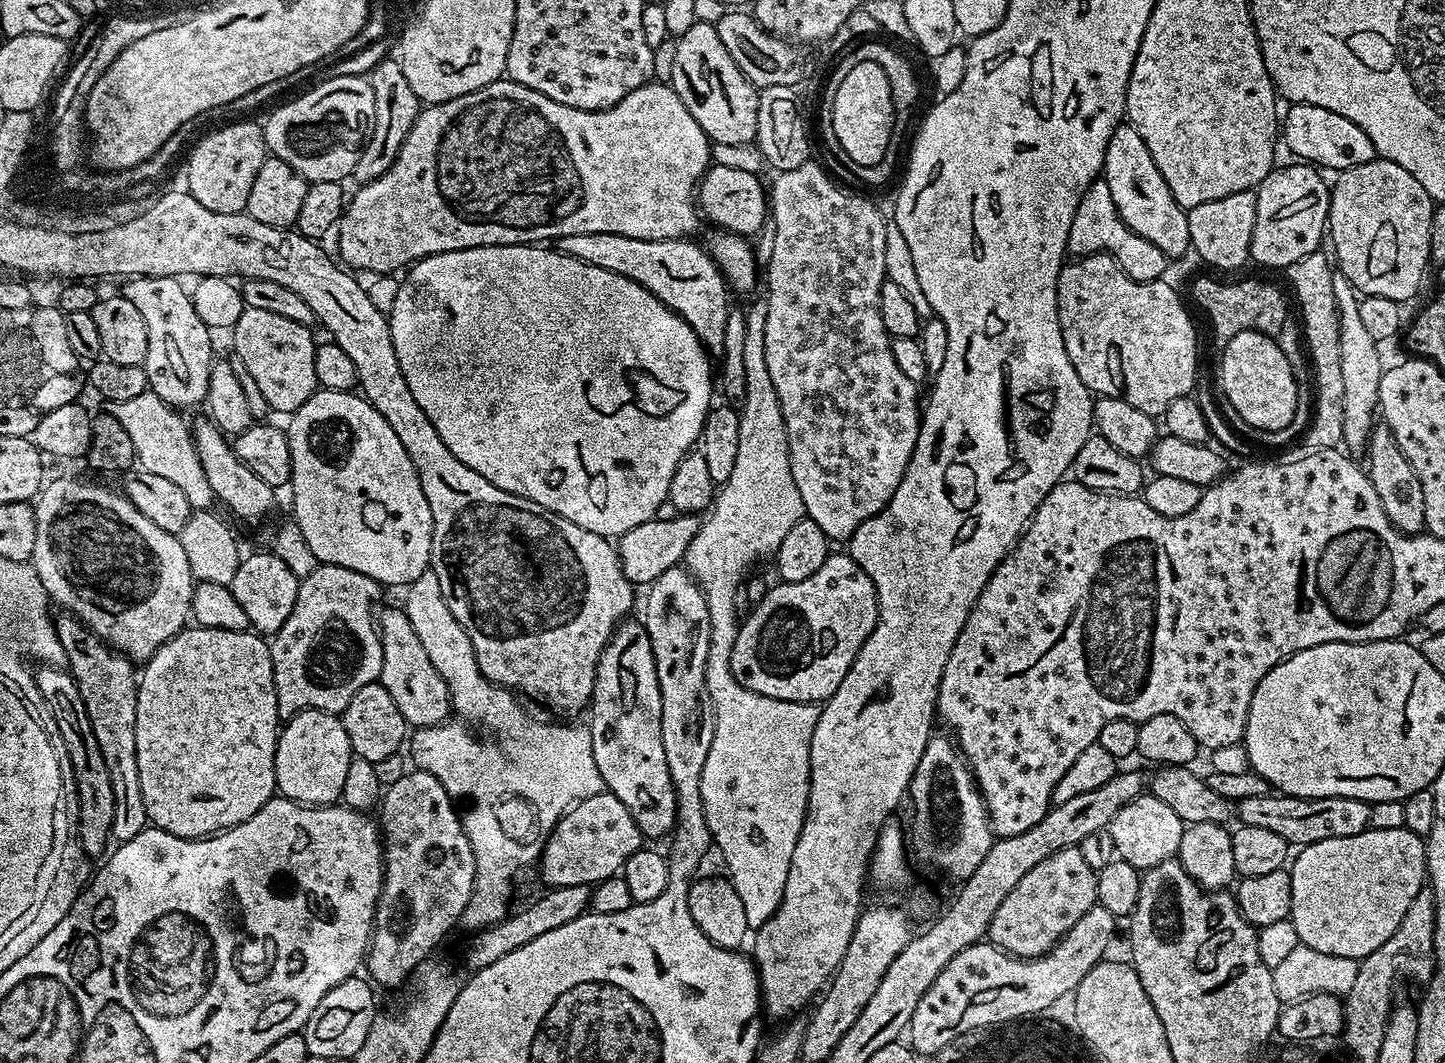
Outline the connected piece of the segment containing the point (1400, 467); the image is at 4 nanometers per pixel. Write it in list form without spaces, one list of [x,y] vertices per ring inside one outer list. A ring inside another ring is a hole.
[[[1387,426],[1373,427],[1366,449],[1367,456],[1366,471],[1378,494],[1378,502],[1382,502],[1382,510],[1386,510],[1386,518],[1405,536],[1421,535],[1426,522],[1426,498],[1422,498],[1422,484],[1418,482],[1418,474],[1414,474],[1414,466],[1410,466],[1406,454],[1402,454],[1398,442],[1394,442],[1394,434]]]

